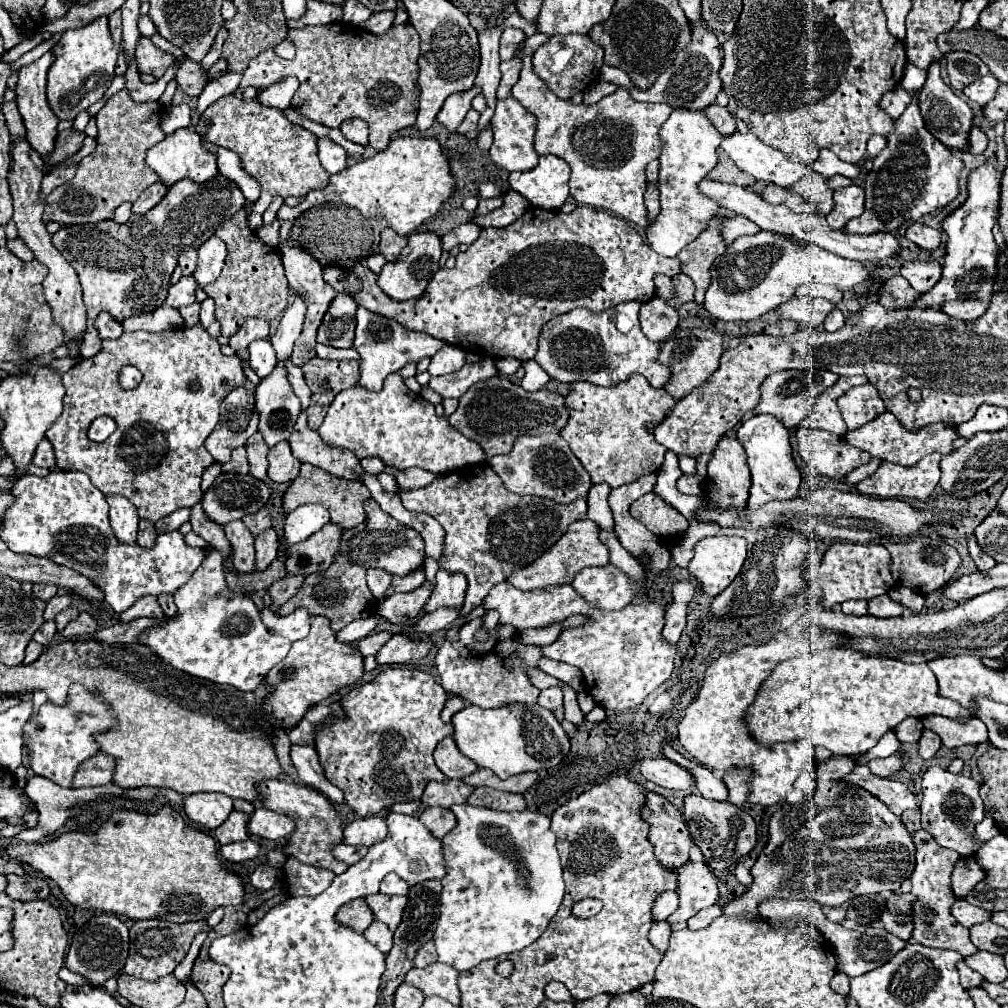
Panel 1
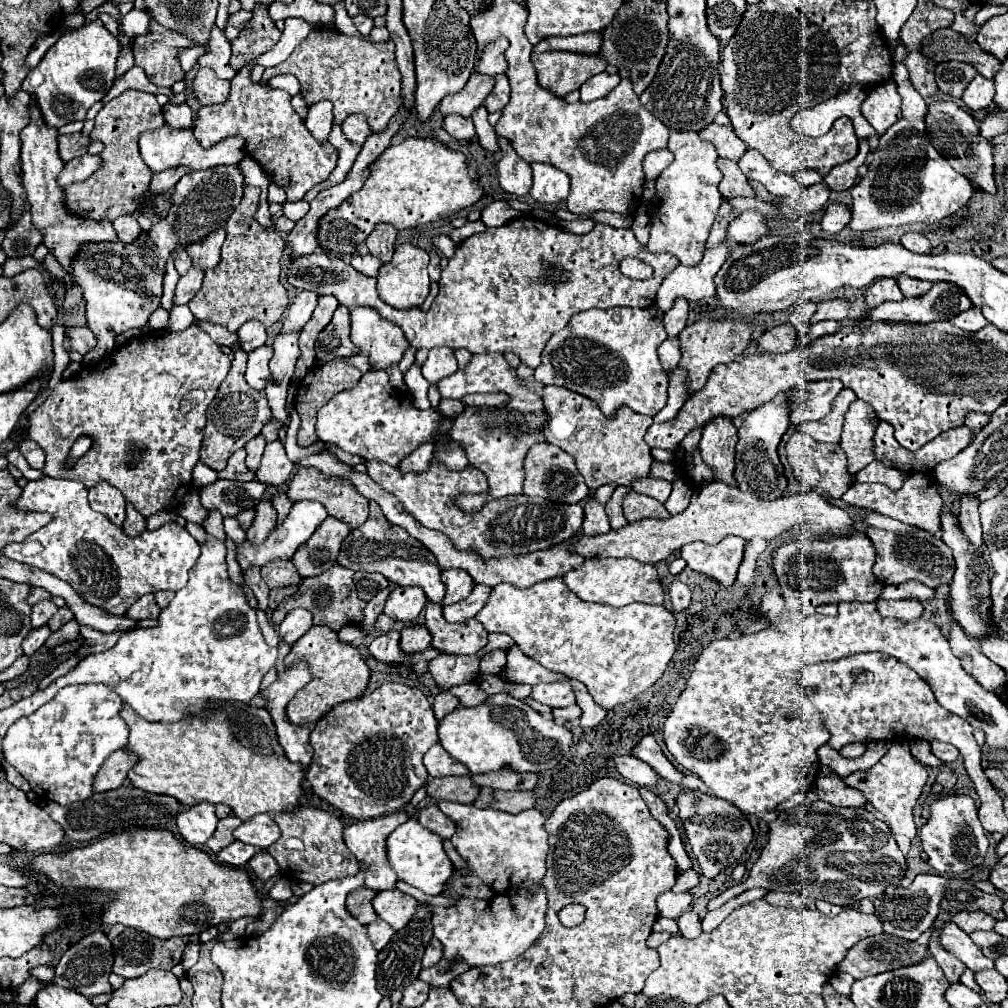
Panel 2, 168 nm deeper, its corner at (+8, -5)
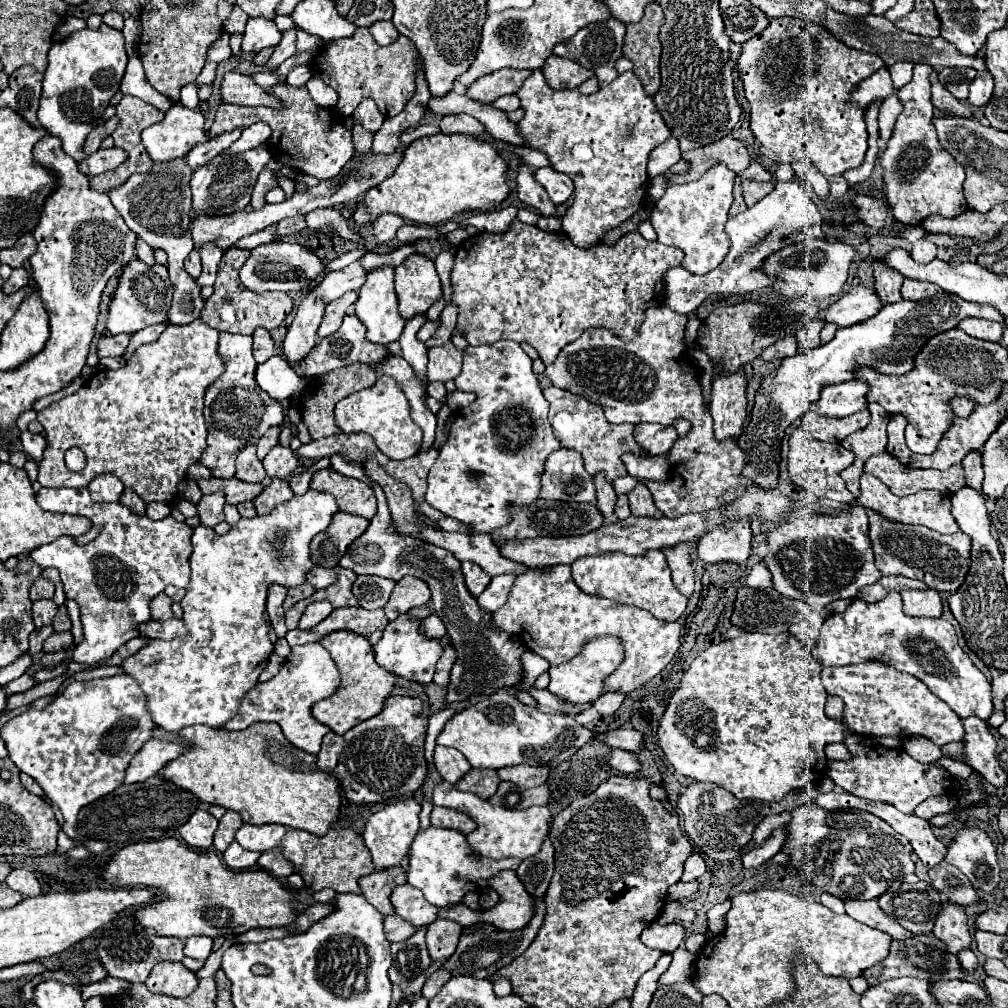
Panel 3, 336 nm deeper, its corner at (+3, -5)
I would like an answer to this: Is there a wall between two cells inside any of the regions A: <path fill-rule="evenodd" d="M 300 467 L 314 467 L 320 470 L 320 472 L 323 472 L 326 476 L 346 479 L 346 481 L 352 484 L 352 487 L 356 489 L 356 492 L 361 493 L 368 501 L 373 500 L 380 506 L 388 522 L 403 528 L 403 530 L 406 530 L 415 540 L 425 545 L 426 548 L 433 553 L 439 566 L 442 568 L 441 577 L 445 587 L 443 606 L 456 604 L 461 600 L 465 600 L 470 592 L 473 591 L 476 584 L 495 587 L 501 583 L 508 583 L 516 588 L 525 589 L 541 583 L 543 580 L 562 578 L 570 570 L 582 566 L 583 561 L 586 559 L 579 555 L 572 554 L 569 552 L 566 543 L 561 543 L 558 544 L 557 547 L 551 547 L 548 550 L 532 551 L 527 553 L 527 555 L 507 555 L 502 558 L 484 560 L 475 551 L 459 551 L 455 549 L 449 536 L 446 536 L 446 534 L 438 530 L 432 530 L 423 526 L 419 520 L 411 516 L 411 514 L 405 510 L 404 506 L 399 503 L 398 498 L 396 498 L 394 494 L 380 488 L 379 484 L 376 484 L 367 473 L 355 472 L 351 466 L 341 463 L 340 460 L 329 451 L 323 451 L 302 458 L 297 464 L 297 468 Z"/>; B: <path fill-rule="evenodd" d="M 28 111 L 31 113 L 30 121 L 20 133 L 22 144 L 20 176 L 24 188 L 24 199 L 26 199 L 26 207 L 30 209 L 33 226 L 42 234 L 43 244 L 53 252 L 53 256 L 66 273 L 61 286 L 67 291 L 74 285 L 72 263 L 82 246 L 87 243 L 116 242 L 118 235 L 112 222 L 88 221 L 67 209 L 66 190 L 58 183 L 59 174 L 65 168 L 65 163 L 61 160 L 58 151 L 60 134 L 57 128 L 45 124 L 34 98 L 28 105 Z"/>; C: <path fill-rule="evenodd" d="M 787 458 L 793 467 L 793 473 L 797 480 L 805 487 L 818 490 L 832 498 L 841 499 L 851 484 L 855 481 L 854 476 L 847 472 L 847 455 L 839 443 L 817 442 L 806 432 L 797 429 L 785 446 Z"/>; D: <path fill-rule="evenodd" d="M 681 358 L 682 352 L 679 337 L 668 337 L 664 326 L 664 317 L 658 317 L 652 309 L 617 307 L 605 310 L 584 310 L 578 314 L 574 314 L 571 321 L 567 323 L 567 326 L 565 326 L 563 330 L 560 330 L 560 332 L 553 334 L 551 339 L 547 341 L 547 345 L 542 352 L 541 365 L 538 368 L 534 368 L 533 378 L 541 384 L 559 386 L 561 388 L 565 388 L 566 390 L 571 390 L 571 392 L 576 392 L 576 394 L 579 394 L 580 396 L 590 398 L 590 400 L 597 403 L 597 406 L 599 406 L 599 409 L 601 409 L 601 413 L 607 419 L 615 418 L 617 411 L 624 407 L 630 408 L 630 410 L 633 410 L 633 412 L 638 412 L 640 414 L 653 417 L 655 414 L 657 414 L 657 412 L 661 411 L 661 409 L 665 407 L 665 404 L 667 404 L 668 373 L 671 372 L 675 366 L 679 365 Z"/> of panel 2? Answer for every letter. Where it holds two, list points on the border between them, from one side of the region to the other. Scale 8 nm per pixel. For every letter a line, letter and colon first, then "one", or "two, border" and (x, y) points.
A: two, border (442, 570), (449, 567), (461, 567), (476, 583)
B: one
C: one
D: two, border (668, 337), (657, 348), (660, 364), (668, 372)

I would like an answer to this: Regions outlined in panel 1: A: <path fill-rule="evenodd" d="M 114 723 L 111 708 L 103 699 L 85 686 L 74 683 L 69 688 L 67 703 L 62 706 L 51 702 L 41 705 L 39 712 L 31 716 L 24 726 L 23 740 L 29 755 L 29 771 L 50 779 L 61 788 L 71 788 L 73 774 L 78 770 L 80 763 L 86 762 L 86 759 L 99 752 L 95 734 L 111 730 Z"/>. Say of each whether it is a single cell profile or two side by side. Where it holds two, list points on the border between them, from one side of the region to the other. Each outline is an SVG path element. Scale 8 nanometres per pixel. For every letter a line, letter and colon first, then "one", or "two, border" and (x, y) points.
A: one

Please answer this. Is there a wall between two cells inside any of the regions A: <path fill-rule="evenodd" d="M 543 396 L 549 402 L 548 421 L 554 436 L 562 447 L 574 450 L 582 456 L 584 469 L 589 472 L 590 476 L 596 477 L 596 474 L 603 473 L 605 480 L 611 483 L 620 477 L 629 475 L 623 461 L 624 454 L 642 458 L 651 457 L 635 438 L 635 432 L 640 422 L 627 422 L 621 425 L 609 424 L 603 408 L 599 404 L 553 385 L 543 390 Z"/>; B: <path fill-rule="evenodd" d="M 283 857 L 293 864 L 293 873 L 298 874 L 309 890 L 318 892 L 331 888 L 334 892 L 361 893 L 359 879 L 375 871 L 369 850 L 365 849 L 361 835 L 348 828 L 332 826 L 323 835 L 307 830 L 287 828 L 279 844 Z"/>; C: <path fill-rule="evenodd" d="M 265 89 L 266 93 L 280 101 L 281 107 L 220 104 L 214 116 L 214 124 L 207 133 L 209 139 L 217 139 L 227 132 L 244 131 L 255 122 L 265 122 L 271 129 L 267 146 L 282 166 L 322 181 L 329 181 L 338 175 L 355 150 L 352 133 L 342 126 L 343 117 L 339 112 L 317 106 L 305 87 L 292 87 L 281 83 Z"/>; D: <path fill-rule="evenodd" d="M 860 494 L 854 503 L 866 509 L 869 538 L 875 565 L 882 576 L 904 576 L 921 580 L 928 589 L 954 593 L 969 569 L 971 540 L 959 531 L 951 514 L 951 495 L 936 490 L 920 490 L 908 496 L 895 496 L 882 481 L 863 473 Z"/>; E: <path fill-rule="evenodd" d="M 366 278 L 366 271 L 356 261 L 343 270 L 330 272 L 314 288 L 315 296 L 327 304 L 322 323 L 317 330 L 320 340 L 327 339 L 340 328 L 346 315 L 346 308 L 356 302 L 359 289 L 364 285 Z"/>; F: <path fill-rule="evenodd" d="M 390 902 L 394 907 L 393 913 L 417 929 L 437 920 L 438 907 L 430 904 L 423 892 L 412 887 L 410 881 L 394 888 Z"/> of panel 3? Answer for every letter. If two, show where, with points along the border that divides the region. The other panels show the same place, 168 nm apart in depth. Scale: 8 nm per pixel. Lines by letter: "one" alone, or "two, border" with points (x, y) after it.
A: one
B: one
C: one
D: two, border (866, 509), (877, 511), (892, 521), (921, 524), (939, 533), (950, 534), (959, 531)
E: two, border (358, 291), (346, 291), (327, 305)
F: one

